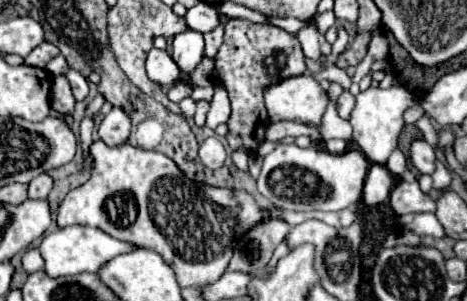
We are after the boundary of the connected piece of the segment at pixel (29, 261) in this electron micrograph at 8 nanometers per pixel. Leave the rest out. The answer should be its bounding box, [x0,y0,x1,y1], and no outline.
[23,248,43,274]

